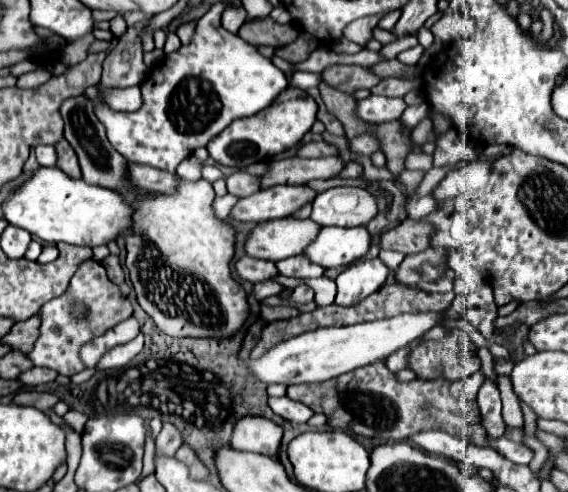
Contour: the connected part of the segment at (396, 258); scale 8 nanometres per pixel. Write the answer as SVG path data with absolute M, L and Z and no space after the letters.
M381 250L379 252L379 258L391 268L391 270L395 270L401 262L403 262L403 258L405 258L405 254L401 254L401 252L389 252L389 250Z

